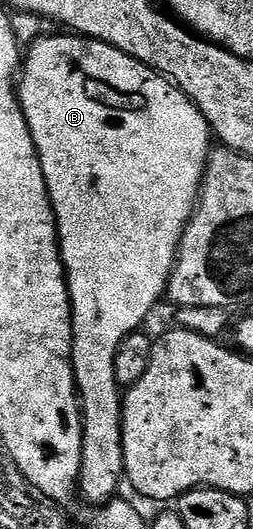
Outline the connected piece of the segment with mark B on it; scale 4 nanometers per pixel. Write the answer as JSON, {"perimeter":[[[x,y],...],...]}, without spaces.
{"perimeter":[[[43,34],[29,45],[28,51],[25,53],[24,63],[20,68],[20,75],[16,80],[16,91],[18,93],[18,100],[22,103],[22,113],[24,118],[28,122],[30,127],[30,133],[32,134],[32,142],[36,146],[36,154],[40,158],[40,166],[44,170],[44,182],[46,183],[46,189],[50,195],[50,205],[54,207],[54,221],[58,224],[58,249],[62,252],[62,265],[66,268],[66,284],[70,288],[70,310],[72,313],[72,342],[70,343],[70,362],[74,366],[74,382],[78,390],[80,397],[80,407],[82,410],[82,457],[80,458],[80,474],[78,475],[78,487],[77,491],[80,496],[83,496],[86,500],[94,500],[90,502],[106,502],[115,495],[114,492],[118,488],[118,483],[123,483],[124,473],[126,471],[126,463],[124,462],[124,450],[122,449],[122,402],[124,399],[123,393],[120,391],[120,385],[116,374],[114,373],[114,363],[116,362],[116,354],[118,353],[118,347],[122,344],[122,340],[130,335],[132,332],[137,332],[143,327],[142,319],[149,314],[154,308],[154,303],[158,299],[163,299],[164,293],[167,291],[170,282],[170,272],[174,269],[174,258],[178,255],[178,246],[182,243],[182,229],[186,227],[186,223],[190,220],[192,211],[196,206],[198,193],[202,186],[202,177],[206,174],[206,162],[210,157],[212,151],[212,133],[210,131],[210,123],[204,118],[204,114],[200,114],[200,110],[195,106],[192,101],[184,95],[178,88],[177,84],[171,82],[163,73],[153,72],[147,64],[142,64],[134,56],[124,54],[120,50],[116,50],[112,45],[106,44],[102,40],[91,40],[85,36],[79,36],[77,34],[66,34],[70,36],[50,36],[50,34]]]}

